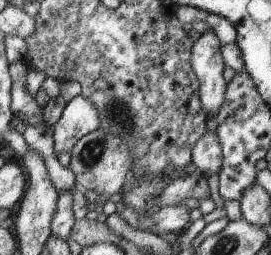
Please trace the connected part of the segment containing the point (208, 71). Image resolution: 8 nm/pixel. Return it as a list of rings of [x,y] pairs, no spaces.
[[[206,30],[194,42],[189,61],[199,84],[199,91],[197,92],[199,95],[199,104],[208,119],[214,118],[222,104],[226,82],[222,77],[222,70],[224,70],[225,64],[221,57],[219,40],[213,34],[212,30]]]

